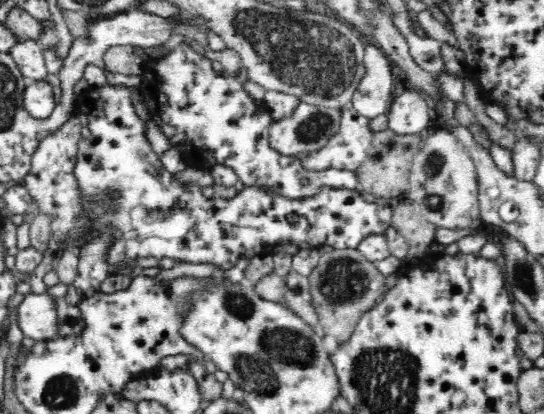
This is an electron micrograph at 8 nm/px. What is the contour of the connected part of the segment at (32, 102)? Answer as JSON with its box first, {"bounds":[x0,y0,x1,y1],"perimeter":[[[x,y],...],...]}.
{"bounds":[24,79,55,120],"perimeter":[[[46,79],[29,81],[24,91],[24,109],[35,120],[47,120],[55,108],[53,85]]]}

